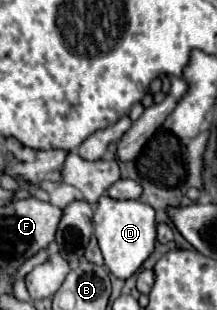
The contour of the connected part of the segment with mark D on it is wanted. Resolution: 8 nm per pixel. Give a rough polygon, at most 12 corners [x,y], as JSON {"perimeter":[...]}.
{"perimeter":[[102,195],[94,235],[128,279],[152,255],[154,209]]}

